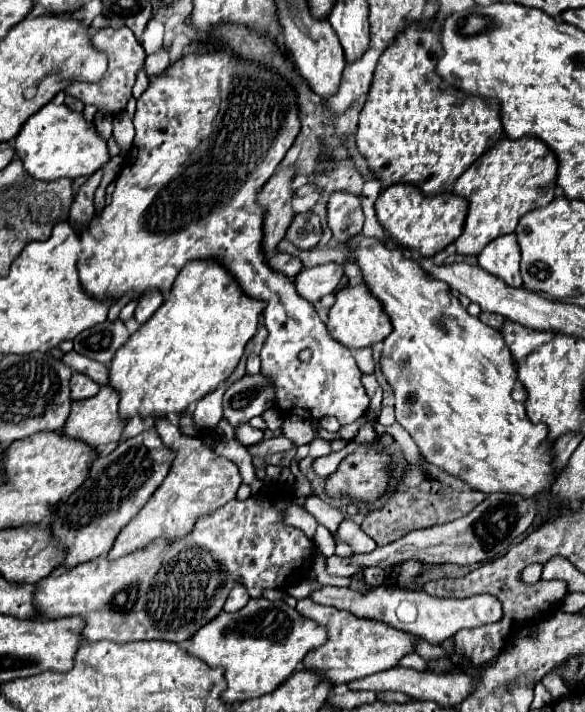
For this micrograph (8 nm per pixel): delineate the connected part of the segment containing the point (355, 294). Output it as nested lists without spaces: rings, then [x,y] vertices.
[[[364,283],[342,287],[336,293],[336,303],[332,305],[332,309],[328,313],[326,327],[328,327],[330,335],[348,349],[370,347],[378,341],[384,341],[392,333],[392,323],[390,323],[388,315],[384,313],[382,303],[372,295],[368,285],[364,285]]]

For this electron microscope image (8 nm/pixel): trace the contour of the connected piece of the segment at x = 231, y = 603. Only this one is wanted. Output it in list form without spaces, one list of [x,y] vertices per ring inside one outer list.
[[[238,583],[238,587],[234,587],[234,591],[230,593],[230,599],[226,601],[224,611],[226,613],[236,613],[236,611],[240,611],[248,603],[248,599],[250,599],[250,595],[248,595],[246,587],[242,587],[242,583]]]

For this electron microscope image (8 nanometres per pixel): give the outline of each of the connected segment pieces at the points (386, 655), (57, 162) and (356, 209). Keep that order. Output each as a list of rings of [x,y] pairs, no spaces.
[[[312,599],[298,601],[296,611],[302,617],[314,619],[320,625],[326,625],[328,641],[322,647],[310,651],[310,655],[306,655],[304,667],[320,669],[322,673],[326,673],[326,677],[334,685],[342,685],[342,683],[348,683],[348,681],[354,681],[360,677],[368,677],[368,675],[386,671],[390,667],[396,667],[404,655],[414,653],[416,637],[410,633],[394,631],[394,629],[386,627],[386,623],[372,623],[368,619],[358,619],[358,617],[350,615],[348,611],[338,611],[336,607],[318,605]]]
[[[54,103],[44,105],[22,125],[22,131],[14,139],[14,149],[24,161],[26,173],[40,181],[54,181],[60,177],[90,177],[110,161],[108,145],[98,135],[94,123],[86,121],[84,113],[76,113],[66,105]]]
[[[342,191],[332,193],[328,203],[328,227],[332,231],[332,239],[336,243],[346,243],[362,231],[362,225],[364,213],[360,197]]]

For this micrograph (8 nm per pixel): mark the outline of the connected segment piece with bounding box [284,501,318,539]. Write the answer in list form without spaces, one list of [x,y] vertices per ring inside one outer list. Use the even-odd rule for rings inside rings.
[[[292,501],[292,503],[288,505],[288,509],[286,509],[286,513],[284,513],[284,521],[286,521],[288,525],[292,525],[292,527],[302,529],[308,539],[314,537],[316,527],[318,527],[318,521],[316,521],[306,509],[302,509],[296,501]]]

